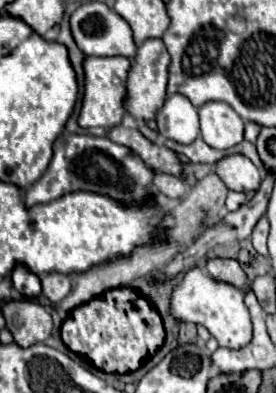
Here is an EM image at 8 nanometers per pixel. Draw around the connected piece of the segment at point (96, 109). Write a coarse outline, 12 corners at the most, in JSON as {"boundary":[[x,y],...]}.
{"boundary":[[86,56],[78,124],[110,128],[126,114],[130,60]]}

